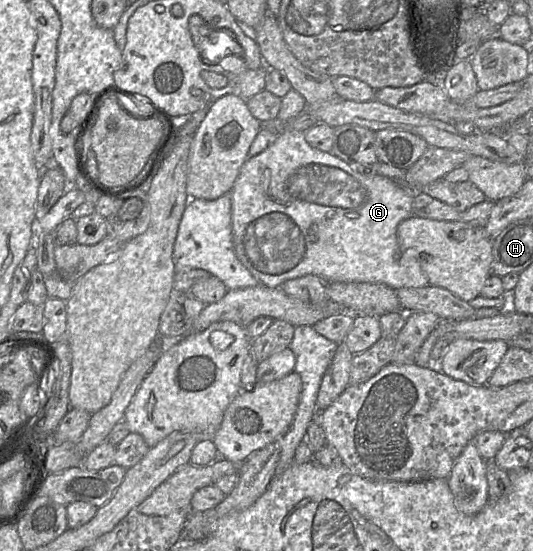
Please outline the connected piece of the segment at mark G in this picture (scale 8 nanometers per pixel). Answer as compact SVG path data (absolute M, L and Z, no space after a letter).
M283 131L273 137L272 142L264 151L254 157L247 158L228 194L231 196L232 237L236 256L259 283L266 287L279 288L285 281L309 274L317 275L325 282L383 283L395 290L404 287L424 287L429 284L428 277L418 260L401 253L397 238L398 225L413 216L413 192L385 176L377 174L368 177L353 171L348 163L331 152L320 151L309 145L305 139L304 131Z

